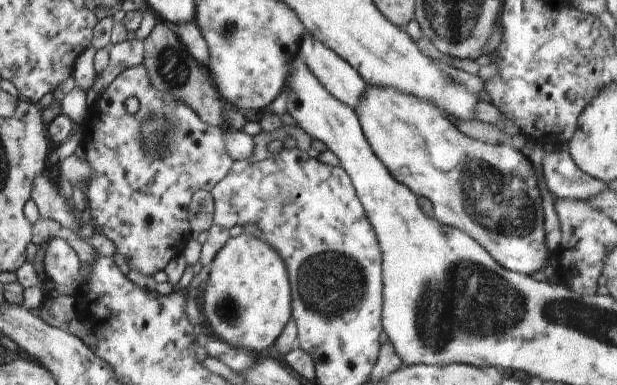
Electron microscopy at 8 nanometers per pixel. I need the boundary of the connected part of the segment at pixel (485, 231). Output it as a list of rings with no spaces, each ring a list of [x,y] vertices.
[[[366,84],[363,98],[359,106],[355,109],[358,116],[362,131],[372,148],[375,151],[375,156],[388,168],[392,177],[401,184],[404,184],[412,193],[418,197],[425,197],[430,201],[433,207],[433,217],[440,223],[447,226],[455,227],[475,239],[480,245],[496,260],[503,268],[510,269],[513,272],[524,275],[531,275],[535,271],[543,270],[548,258],[549,249],[545,246],[545,231],[543,228],[543,207],[540,192],[537,187],[536,175],[534,167],[527,157],[526,151],[520,151],[516,148],[507,145],[492,145],[480,140],[470,139],[467,135],[460,133],[458,128],[452,123],[452,120],[446,117],[434,102],[428,102],[425,99],[416,97],[414,94],[409,94],[394,88],[386,86],[373,86]]]

